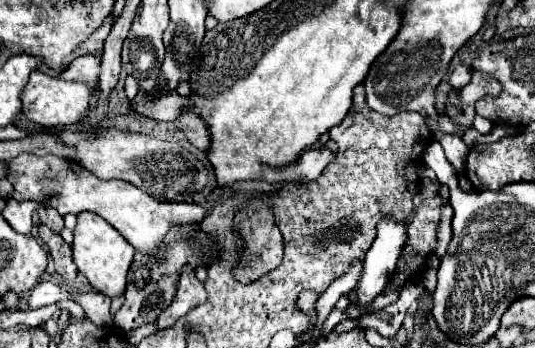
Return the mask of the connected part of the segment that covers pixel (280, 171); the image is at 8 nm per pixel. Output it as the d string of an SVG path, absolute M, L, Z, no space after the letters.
M309 148L303 150L303 154L299 154L299 158L295 162L291 162L291 166L263 166L263 182L311 182L315 180L323 168L333 160L333 152L325 150L325 148Z

